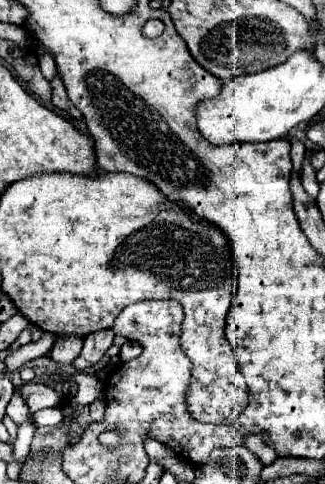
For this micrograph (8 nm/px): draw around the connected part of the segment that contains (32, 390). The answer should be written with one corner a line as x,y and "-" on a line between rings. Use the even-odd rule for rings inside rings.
28,382
28,384
22,384
20,388
16,388
16,392
22,394
22,398
26,400
30,412
36,412
36,410
42,410
42,408
54,408
60,404
60,394
44,384
34,384
34,382

